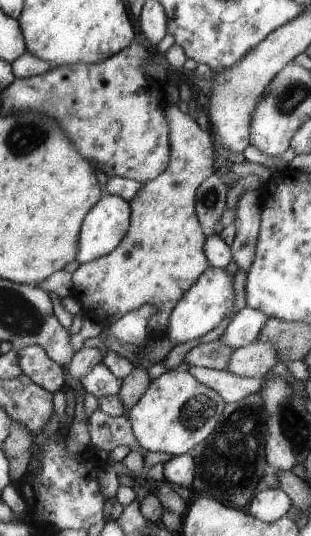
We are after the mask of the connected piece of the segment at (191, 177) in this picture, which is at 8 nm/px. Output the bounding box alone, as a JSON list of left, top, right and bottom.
[71,103,215,338]

